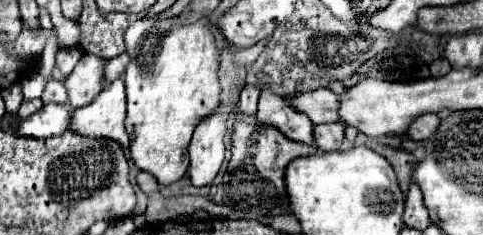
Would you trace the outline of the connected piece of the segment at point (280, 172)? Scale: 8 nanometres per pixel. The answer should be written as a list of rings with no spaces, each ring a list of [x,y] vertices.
[[[238,120],[232,130],[232,158],[224,174],[226,204],[242,212],[256,212],[262,216],[290,214],[284,170],[294,158],[312,156],[316,152],[318,152],[316,146],[288,140],[274,126],[260,126],[256,122]]]

